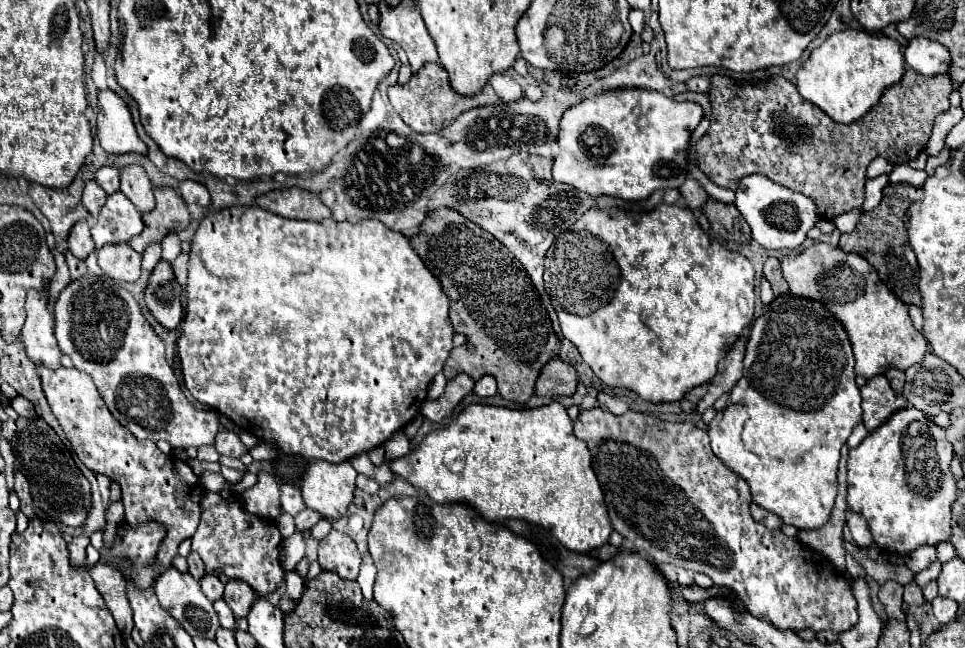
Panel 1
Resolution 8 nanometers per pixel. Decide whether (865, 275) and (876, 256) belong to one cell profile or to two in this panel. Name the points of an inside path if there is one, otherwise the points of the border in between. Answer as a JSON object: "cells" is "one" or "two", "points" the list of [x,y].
{"cells":"two","points":[[839,247],[842,251],[856,252],[858,255],[865,257],[866,261],[876,269],[879,278],[886,284],[886,287],[908,306]]}

